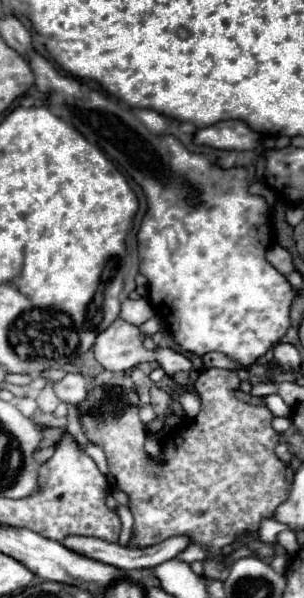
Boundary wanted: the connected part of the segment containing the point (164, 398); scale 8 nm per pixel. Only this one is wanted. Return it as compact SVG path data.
M153 387L153 389L151 389L151 403L153 403L155 413L161 417L161 415L165 413L165 409L169 407L171 397L169 397L169 393L165 393L165 391L161 391L161 389Z

